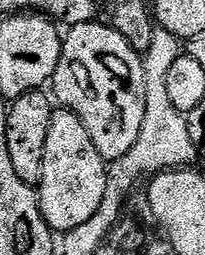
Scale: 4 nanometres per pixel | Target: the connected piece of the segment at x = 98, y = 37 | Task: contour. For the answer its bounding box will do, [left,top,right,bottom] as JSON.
[53,21,144,159]

